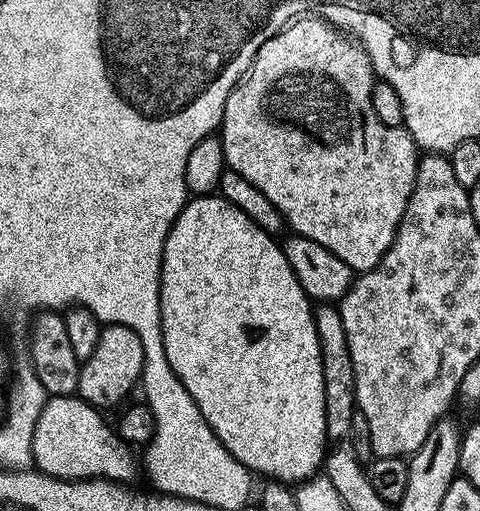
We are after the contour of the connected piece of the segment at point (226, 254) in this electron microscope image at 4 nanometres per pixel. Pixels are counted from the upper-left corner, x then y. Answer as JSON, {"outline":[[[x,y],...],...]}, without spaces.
{"outline":[[[213,193],[189,198],[176,220],[172,222],[172,228],[168,230],[164,242],[164,260],[160,262],[160,324],[162,341],[166,345],[166,361],[170,361],[170,369],[178,373],[178,381],[186,385],[186,393],[194,397],[194,405],[202,409],[202,417],[206,417],[210,429],[214,429],[218,441],[222,441],[228,452],[257,476],[268,475],[264,477],[296,485],[312,478],[321,470],[326,437],[326,401],[322,381],[322,353],[316,332],[314,307],[302,285],[298,285],[298,277],[294,277],[286,261],[283,246],[276,242],[273,236],[254,225],[254,221],[250,221],[250,217],[246,217],[246,213],[238,209],[238,205],[230,205],[230,201],[226,201],[223,195]]]}

